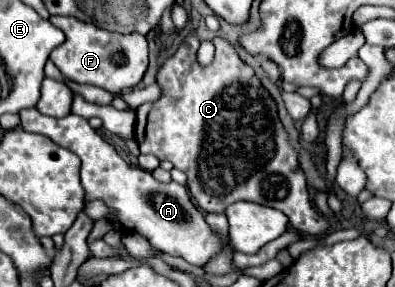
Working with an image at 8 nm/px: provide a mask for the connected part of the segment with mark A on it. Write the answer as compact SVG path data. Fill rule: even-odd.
M23 109L19 117L25 131L45 135L59 147L73 151L81 159L81 185L85 189L85 199L103 199L107 205L115 207L123 227L127 231L141 233L151 247L183 257L197 267L205 267L207 261L229 247L229 243L207 225L203 213L193 205L187 187L173 181L163 185L155 181L149 171L127 165L121 155L87 123L87 119L73 113L63 119L51 119L37 109Z

